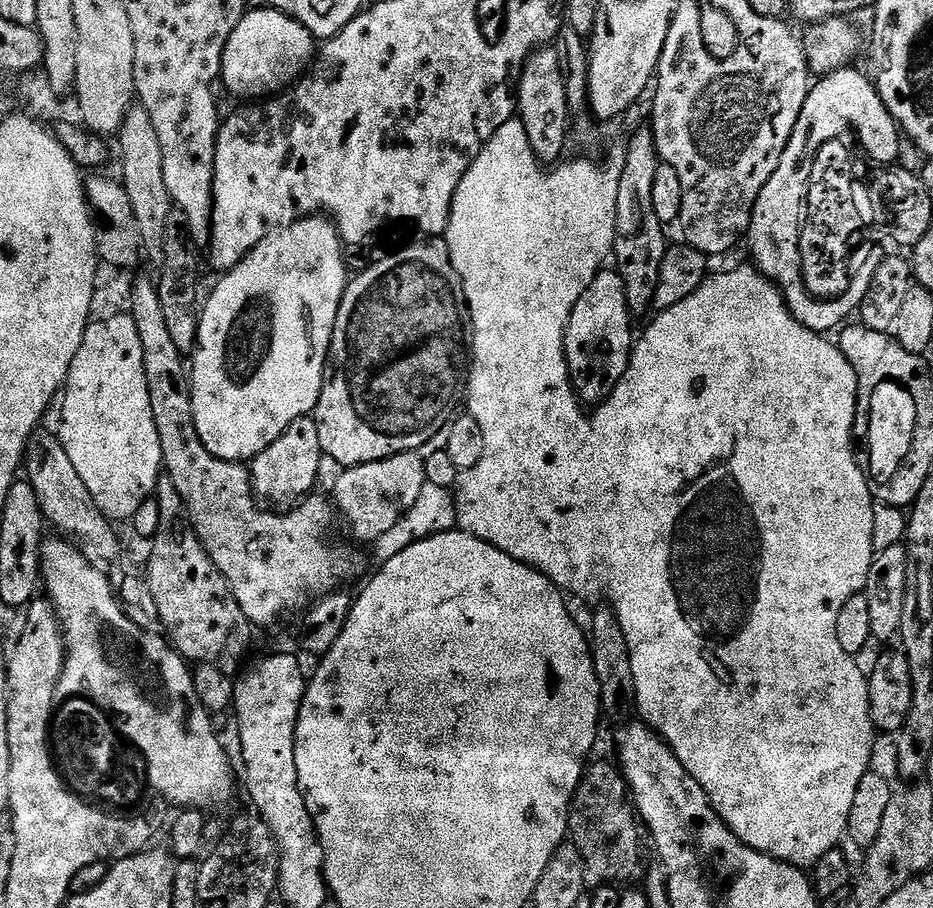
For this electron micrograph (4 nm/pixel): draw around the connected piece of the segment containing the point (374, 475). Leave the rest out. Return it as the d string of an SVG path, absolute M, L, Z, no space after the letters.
M407 452L391 456L378 462L363 464L357 468L345 468L336 480L336 496L334 495L334 508L337 513L344 515L344 520L356 531L356 536L360 540L375 542L382 538L387 531L390 531L401 518L407 514L418 500L426 483L424 478L425 457L420 452Z

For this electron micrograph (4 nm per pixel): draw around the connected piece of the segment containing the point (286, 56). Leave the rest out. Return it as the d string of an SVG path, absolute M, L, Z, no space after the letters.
M271 6L257 12L249 11L226 42L224 61L220 63L222 84L224 80L225 86L234 95L241 96L244 102L275 97L293 87L305 75L314 60L312 44L312 33L285 12L278 12Z

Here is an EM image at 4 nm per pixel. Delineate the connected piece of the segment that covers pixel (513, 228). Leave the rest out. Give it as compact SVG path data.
M513 118L507 120L499 132L493 134L488 143L485 144L484 149L478 154L478 158L470 166L470 170L466 170L452 203L446 239L452 265L460 276L460 285L463 286L464 296L468 299L468 309L472 312L472 370L468 373L466 412L467 415L474 418L474 422L478 422L478 426L482 426L482 438L486 438L486 450L482 450L482 462L478 462L478 466L474 466L468 472L463 473L456 482L454 497L459 531L468 532L474 538L485 540L487 544L494 546L499 552L505 552L507 556L514 558L520 564L527 564L529 568L536 569L561 590L572 587L576 592L601 592L602 595L608 596L609 601L607 600L607 603L615 612L617 620L620 621L620 628L623 630L628 643L632 673L636 679L634 708L637 713L640 711L639 719L649 728L653 728L667 742L672 753L680 759L686 771L700 783L702 790L712 803L713 810L724 819L728 829L742 843L753 848L756 852L761 852L763 856L770 856L774 860L779 860L782 864L793 866L819 865L823 861L824 855L835 849L840 844L840 839L845 839L855 794L859 790L863 776L870 772L872 744L878 737L874 731L872 703L868 697L869 677L866 675L865 669L863 672L858 665L852 664L851 658L848 657L847 650L849 651L849 649L845 647L836 634L838 618L842 614L842 610L857 594L863 593L868 587L868 575L871 572L874 553L876 552L874 546L874 497L871 490L868 489L868 478L864 469L860 467L858 452L854 447L856 403L858 402L858 378L854 374L854 366L850 366L850 362L841 354L839 347L833 341L831 344L828 338L825 338L821 333L811 332L806 326L802 326L794 319L790 310L784 305L783 296L776 291L772 283L764 279L760 271L752 266L736 268L733 272L722 273L721 276L713 275L705 280L701 288L694 290L694 294L690 294L690 298L678 302L678 306L667 308L664 312L659 313L655 317L657 320L645 330L644 337L641 340L639 337L635 341L632 357L628 359L626 374L618 382L618 386L612 391L612 395L593 411L596 412L593 416L587 416L583 412L585 409L582 407L581 401L572 390L572 381L568 378L568 359L564 357L564 325L568 323L572 313L574 298L581 296L584 289L588 287L590 279L588 264L598 263L600 256L596 252L580 252L584 248L583 242L572 240L572 235L576 232L576 220L572 217L572 188L568 183L575 178L576 172L572 168L560 167L556 166L551 170L545 170L542 167L541 161L536 159L534 150L530 146L530 138L526 138L526 130L522 126L522 122L518 118Z

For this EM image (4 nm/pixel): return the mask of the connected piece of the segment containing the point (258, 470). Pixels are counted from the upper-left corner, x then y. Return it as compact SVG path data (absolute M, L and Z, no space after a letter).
M303 416L294 422L262 454L251 461L252 491L261 501L269 500L280 510L299 505L313 491L320 476L320 460L324 456L322 442L318 442L318 426L312 416Z

